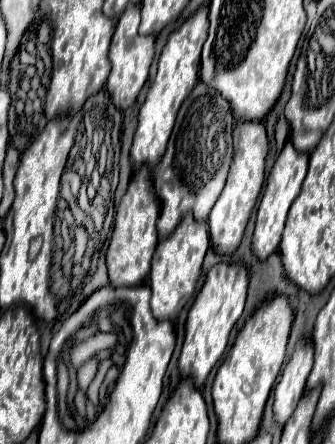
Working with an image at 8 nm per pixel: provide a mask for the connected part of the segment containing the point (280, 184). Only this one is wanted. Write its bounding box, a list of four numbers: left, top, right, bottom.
[252,141,308,261]

